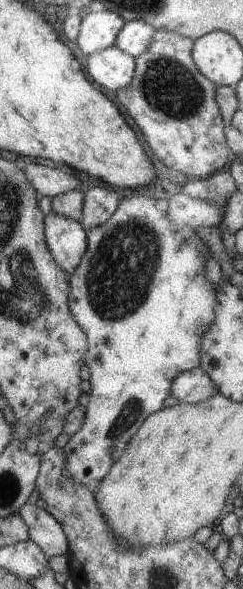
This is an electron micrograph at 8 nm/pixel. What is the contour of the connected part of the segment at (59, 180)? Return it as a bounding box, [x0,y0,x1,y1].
[24,165,80,197]

